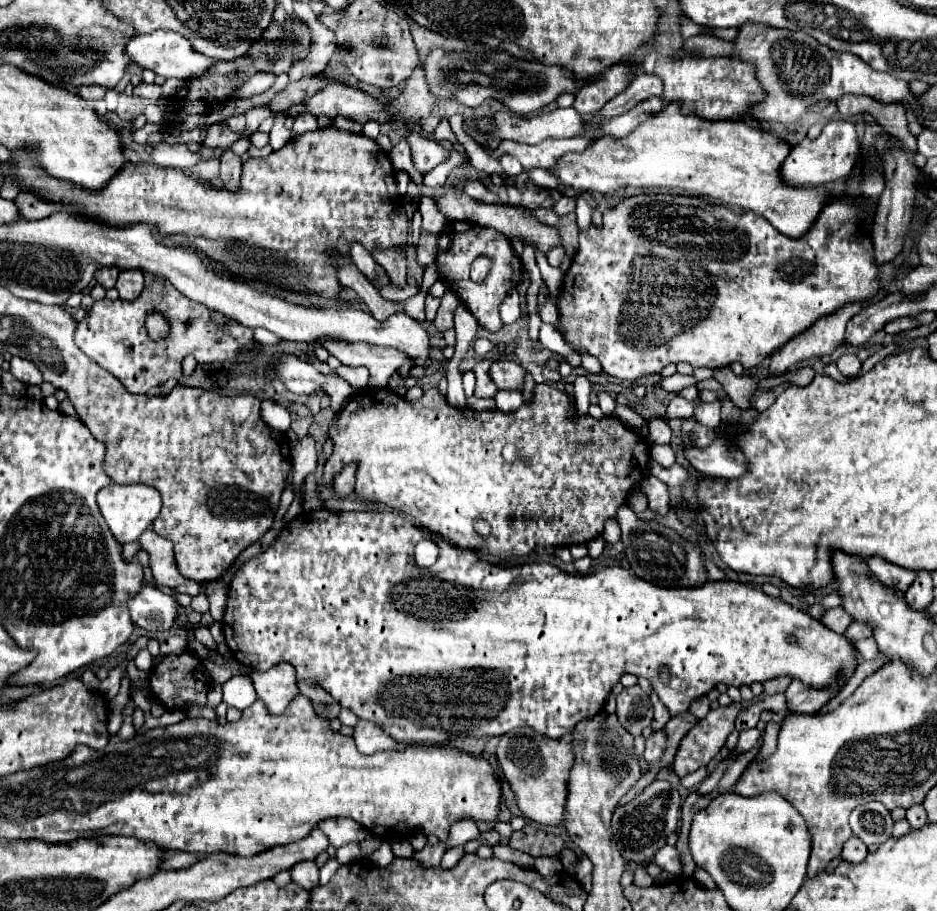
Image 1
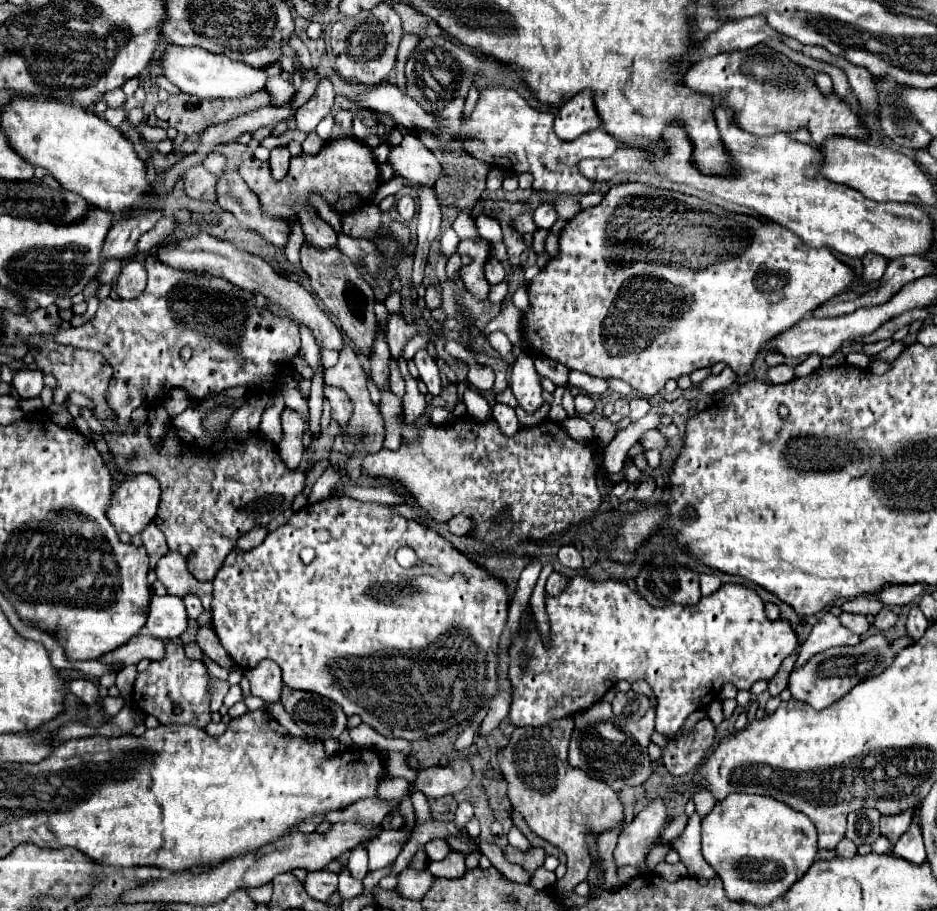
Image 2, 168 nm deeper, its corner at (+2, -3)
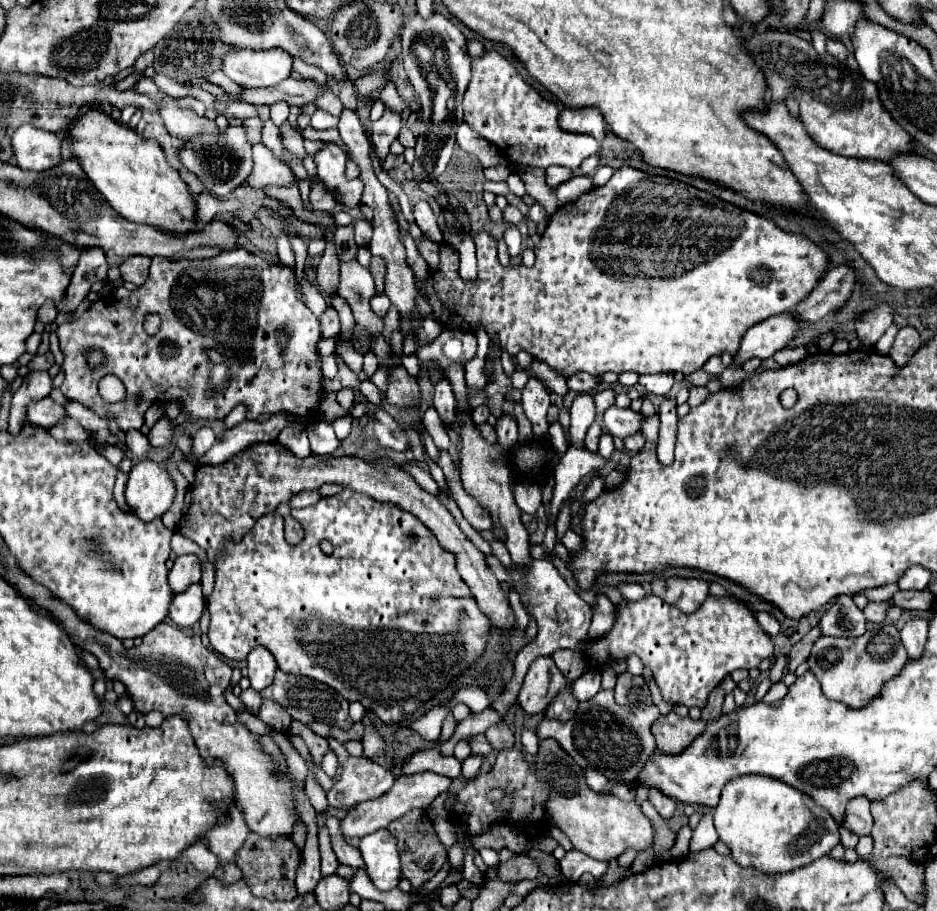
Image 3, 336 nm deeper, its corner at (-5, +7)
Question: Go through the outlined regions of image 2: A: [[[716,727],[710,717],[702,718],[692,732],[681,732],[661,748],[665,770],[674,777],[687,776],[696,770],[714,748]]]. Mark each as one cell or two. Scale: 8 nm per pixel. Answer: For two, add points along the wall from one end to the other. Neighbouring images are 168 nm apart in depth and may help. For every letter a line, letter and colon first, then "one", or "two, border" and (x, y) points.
A: one

